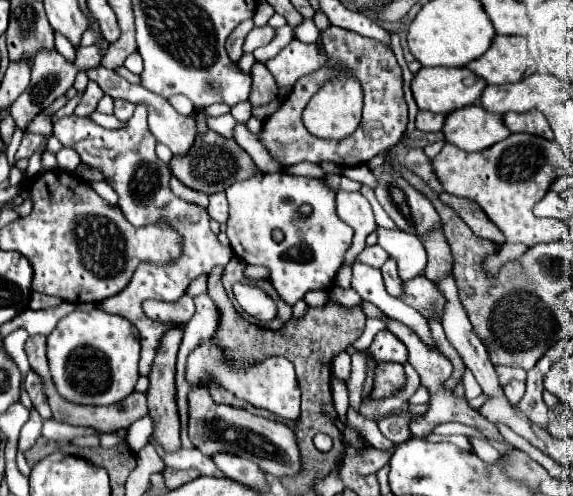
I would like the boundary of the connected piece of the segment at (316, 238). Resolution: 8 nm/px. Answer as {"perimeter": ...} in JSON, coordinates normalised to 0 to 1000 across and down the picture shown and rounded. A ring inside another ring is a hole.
{"perimeter":[[[447,347],[447,355],[398,375],[394,395],[398,395],[398,411],[401,411],[401,440],[398,440],[394,472],[401,480],[401,496],[405,496],[408,512],[433,532],[450,532],[450,536],[471,540],[468,565],[499,613],[513,617],[520,605],[531,601],[534,589],[572,585],[583,573],[583,556],[586,556],[590,540],[597,536],[597,520],[614,492],[618,464],[600,444],[590,440],[583,383],[576,375],[569,375],[565,363],[510,355],[499,347],[478,347],[478,351]],[[527,411],[545,415],[545,431],[538,440],[524,440],[524,431],[520,431],[520,419]],[[478,464],[492,464],[492,472],[496,472],[492,488],[478,488],[478,480],[475,480]]]}

